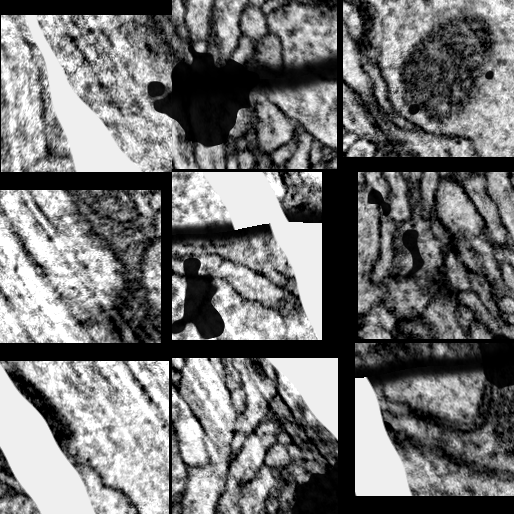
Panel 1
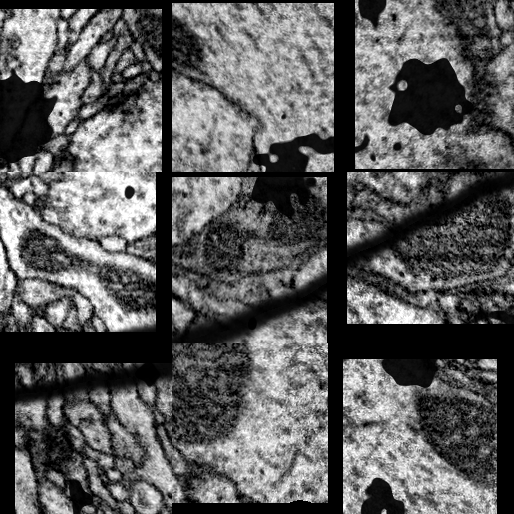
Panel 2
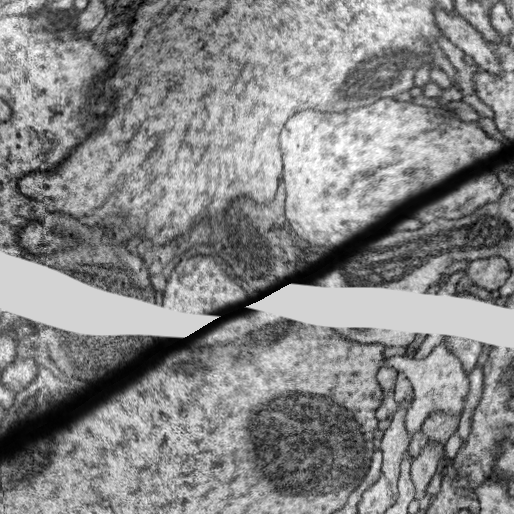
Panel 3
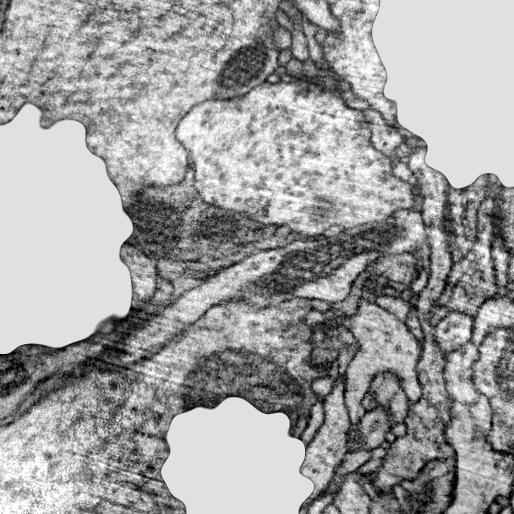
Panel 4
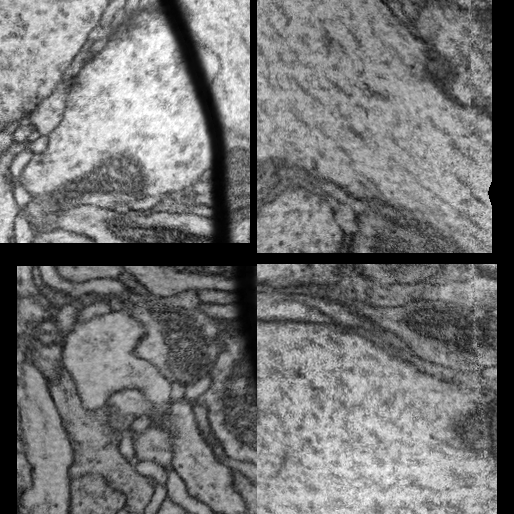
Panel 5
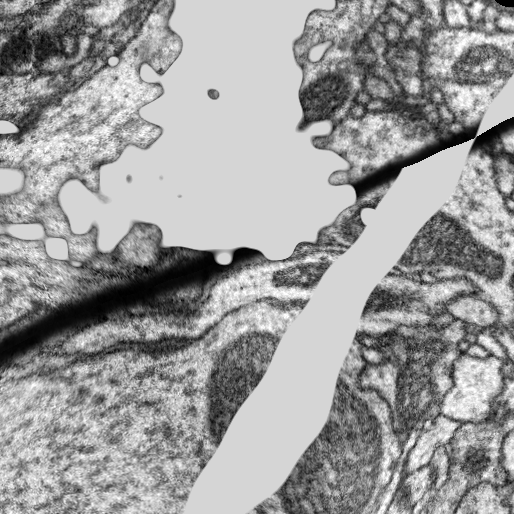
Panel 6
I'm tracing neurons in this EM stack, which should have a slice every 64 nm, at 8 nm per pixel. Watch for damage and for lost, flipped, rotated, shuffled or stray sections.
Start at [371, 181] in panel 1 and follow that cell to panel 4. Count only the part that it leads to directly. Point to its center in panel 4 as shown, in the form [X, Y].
[456, 330]

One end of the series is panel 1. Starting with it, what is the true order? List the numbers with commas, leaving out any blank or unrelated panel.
1, 2, 3, 4, 5, 6

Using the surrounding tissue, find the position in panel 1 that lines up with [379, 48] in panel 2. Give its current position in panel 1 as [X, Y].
[37, 239]

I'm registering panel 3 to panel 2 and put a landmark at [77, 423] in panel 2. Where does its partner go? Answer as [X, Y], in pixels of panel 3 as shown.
[442, 456]

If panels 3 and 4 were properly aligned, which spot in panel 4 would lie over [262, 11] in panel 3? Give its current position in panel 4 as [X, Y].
[125, 34]

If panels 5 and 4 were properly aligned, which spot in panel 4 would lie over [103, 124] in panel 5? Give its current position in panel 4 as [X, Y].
[339, 160]

